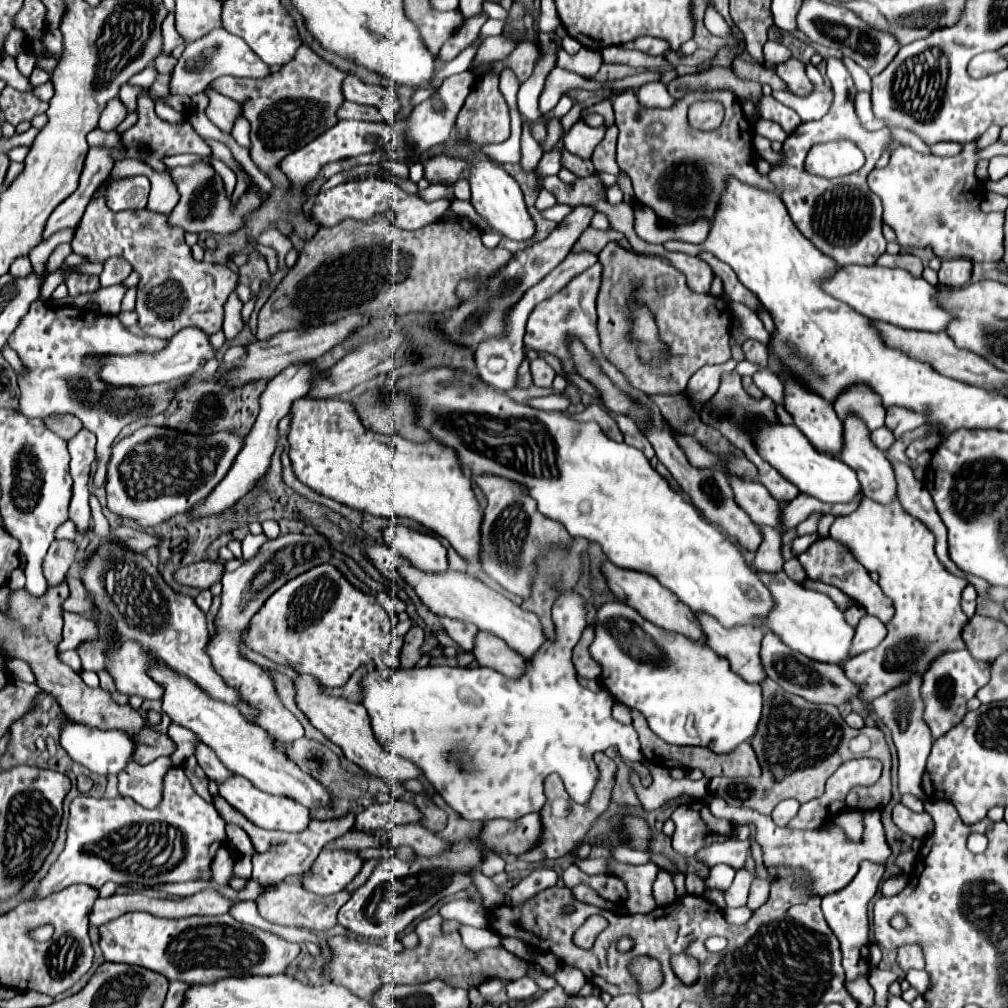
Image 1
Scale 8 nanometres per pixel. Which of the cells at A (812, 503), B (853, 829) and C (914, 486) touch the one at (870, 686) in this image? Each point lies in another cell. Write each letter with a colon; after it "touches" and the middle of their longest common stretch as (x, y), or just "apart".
A: touches (851, 512)
B: apart
C: touches (934, 538)

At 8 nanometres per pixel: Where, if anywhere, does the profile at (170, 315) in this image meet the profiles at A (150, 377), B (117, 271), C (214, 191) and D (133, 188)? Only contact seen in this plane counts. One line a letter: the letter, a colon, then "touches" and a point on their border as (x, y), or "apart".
A: touches (188, 326)
B: touches (123, 258)
C: touches (174, 226)
D: touches (114, 210)

